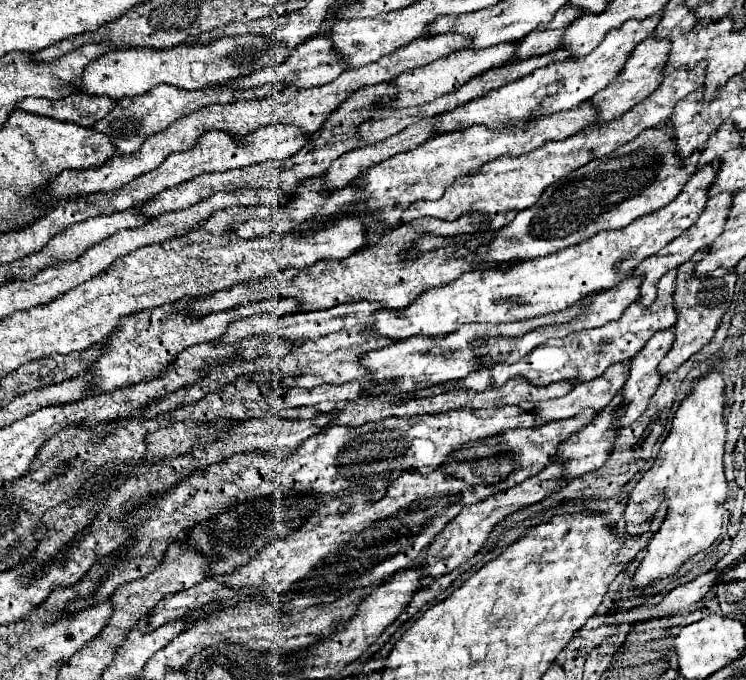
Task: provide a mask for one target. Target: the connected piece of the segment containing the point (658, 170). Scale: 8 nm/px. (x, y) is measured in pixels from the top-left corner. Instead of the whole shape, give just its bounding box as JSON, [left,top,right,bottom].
[454,126,700,262]

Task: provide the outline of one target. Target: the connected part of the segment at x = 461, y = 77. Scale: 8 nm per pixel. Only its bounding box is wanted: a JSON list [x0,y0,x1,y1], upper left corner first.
[384,42,514,108]

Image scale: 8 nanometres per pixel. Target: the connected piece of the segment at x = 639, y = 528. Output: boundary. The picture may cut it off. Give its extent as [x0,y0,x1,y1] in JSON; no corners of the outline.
[624,368,728,588]

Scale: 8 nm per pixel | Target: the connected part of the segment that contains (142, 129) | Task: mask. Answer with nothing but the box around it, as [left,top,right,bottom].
[94,84,244,154]

